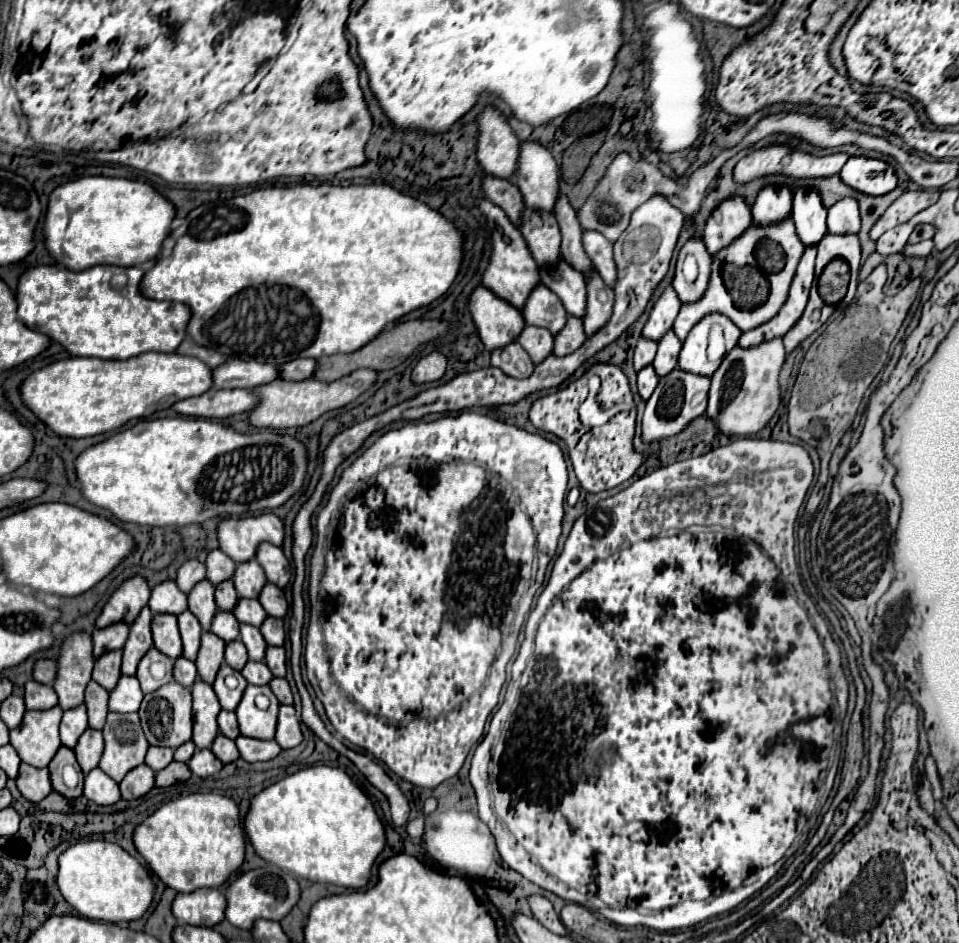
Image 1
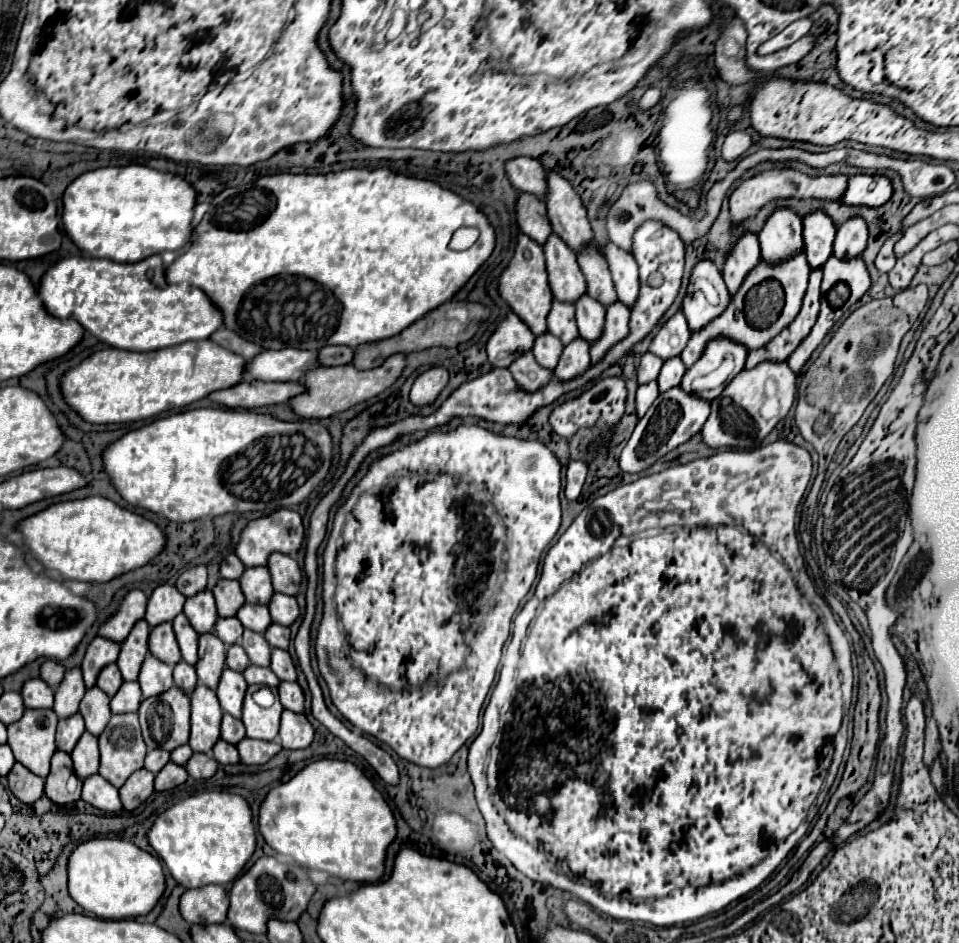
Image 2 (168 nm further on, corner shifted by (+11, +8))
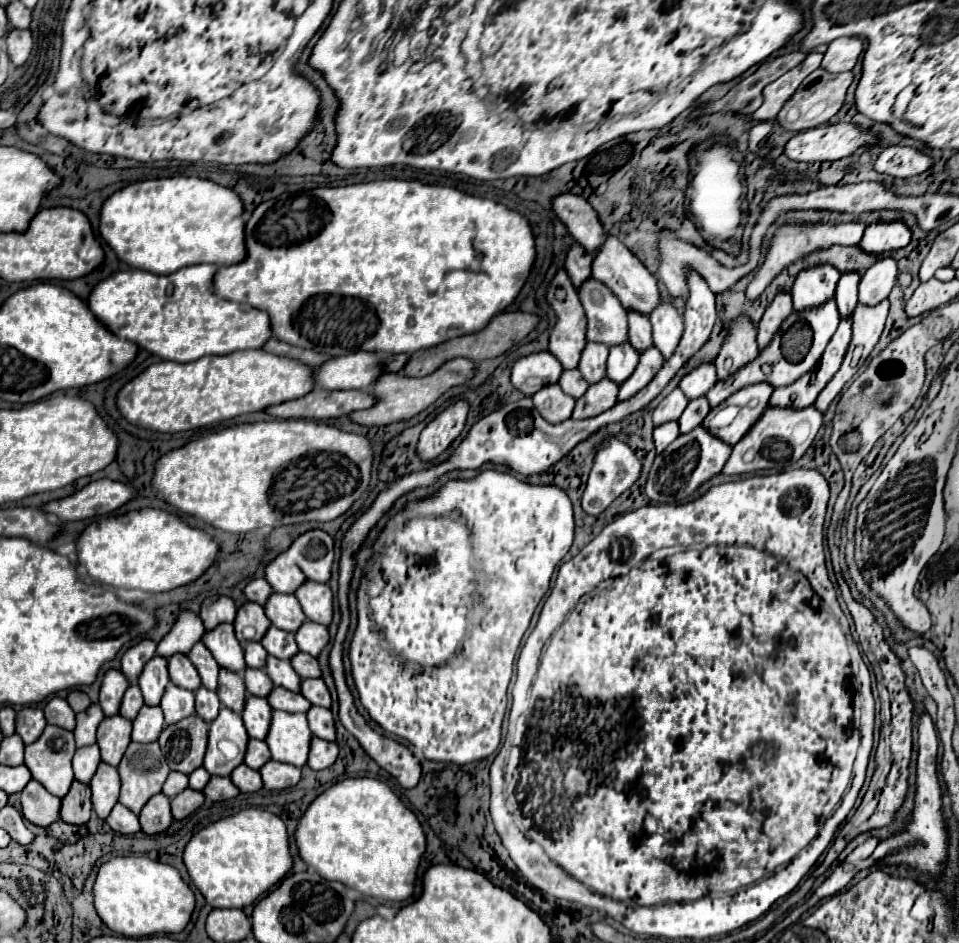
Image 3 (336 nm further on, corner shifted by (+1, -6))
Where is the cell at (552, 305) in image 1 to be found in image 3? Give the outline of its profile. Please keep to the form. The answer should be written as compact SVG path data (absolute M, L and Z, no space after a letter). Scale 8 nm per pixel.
M592 341L584 345L584 353L580 353L578 369L588 383L596 383L602 377L606 377L606 357L608 357L608 347Z

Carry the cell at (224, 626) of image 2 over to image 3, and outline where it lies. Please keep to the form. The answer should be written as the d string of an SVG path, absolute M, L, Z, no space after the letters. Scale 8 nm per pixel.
M246 643L246 647L244 647L244 659L246 659L248 667L262 669L266 655L268 653L264 651L264 647L260 643Z

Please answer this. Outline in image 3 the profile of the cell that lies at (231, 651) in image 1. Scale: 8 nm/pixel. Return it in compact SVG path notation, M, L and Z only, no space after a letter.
M248 667L244 673L244 683L246 683L246 691L250 695L258 695L258 697L266 697L272 689L272 681L262 669Z

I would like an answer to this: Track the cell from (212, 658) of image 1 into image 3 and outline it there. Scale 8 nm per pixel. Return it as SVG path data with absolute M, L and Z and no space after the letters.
M222 667L220 677L218 677L218 691L216 693L218 693L222 705L232 709L234 713L240 713L244 709L246 687L244 687L244 679L242 679L240 673L234 673L234 671Z

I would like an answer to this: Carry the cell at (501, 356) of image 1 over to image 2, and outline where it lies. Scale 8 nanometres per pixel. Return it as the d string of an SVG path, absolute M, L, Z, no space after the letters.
M524 353L522 357L518 357L508 369L514 375L516 383L520 385L520 389L524 389L526 393L536 393L538 389L552 381L550 369L540 367L532 353Z

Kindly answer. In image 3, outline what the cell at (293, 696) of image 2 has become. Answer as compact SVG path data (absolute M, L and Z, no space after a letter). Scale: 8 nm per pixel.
M312 705L306 713L308 719L308 727L312 727L312 733L320 739L326 741L334 741L334 717L330 713L330 709L322 709Z

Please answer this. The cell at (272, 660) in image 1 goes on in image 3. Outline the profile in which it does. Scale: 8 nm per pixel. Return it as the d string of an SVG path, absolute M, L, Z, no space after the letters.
M302 679L300 693L312 703L320 707L330 707L330 693L322 679Z

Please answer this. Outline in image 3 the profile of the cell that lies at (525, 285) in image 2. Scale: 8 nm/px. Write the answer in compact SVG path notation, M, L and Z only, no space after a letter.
M560 269L554 275L554 279L548 283L546 303L552 307L552 311L556 315L556 323L550 329L550 337L548 337L548 351L562 363L562 367L566 367L566 369L578 367L578 359L580 359L580 353L586 343L586 317L584 317L584 309L578 301L578 295L574 291L574 285L564 269Z

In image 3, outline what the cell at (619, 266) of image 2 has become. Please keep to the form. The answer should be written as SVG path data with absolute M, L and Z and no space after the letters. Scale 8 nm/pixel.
M660 299L656 305L656 311L648 315L648 321L652 323L652 339L656 349L664 355L670 357L674 353L674 347L682 335L682 317L674 309L674 305L666 299Z

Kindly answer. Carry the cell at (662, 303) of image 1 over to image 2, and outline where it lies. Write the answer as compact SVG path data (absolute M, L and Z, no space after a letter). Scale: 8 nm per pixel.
M676 313L672 317L666 317L666 321L660 325L656 335L652 337L650 351L662 361L668 361L672 357L682 355L688 339L690 339L690 327L686 323L686 317L682 313Z

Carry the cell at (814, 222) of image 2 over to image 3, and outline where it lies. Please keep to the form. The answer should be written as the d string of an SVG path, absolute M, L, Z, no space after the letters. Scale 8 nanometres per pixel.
M844 271L840 275L840 283L836 283L836 305L842 317L852 315L852 309L858 301L858 281L860 275L856 271Z

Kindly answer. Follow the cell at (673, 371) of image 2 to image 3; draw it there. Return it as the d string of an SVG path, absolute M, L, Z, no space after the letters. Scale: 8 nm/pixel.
M700 397L700 399L692 399L688 401L688 407L684 407L682 415L680 415L680 431L690 431L694 429L698 423L702 423L702 419L706 417L710 405L706 401L706 397Z

